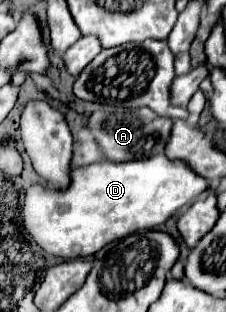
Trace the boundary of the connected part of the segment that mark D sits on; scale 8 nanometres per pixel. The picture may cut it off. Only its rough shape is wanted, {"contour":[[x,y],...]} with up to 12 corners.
{"contour":[[163,153],[25,191],[45,253],[85,259],[159,227],[209,187]]}

